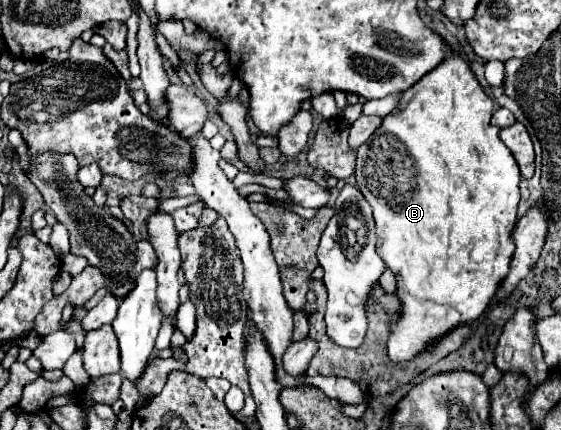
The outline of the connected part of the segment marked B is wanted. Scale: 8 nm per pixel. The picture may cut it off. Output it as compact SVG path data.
M452 52L448 58L442 60L440 66L430 70L414 86L410 86L408 90L404 90L400 94L398 106L388 116L384 116L382 124L376 128L376 132L370 136L370 140L358 148L358 162L356 162L356 172L354 172L356 186L360 188L360 192L364 194L364 198L368 200L368 204L374 210L376 234L378 234L376 250L382 256L382 260L386 262L386 266L390 266L390 270L396 274L398 296L402 300L400 322L396 322L392 326L392 336L388 340L388 356L394 362L414 358L428 342L432 342L432 338L446 334L460 322L470 322L470 320L478 318L486 310L490 298L494 296L498 282L502 282L502 278L508 274L508 264L510 264L510 256L514 250L510 232L516 224L516 210L518 210L518 202L520 202L520 188L518 188L520 170L516 166L514 156L510 154L510 150L504 146L504 142L498 136L500 128L492 126L490 118L492 118L492 100L484 94L478 78L470 66L470 60L466 60L460 52Z

